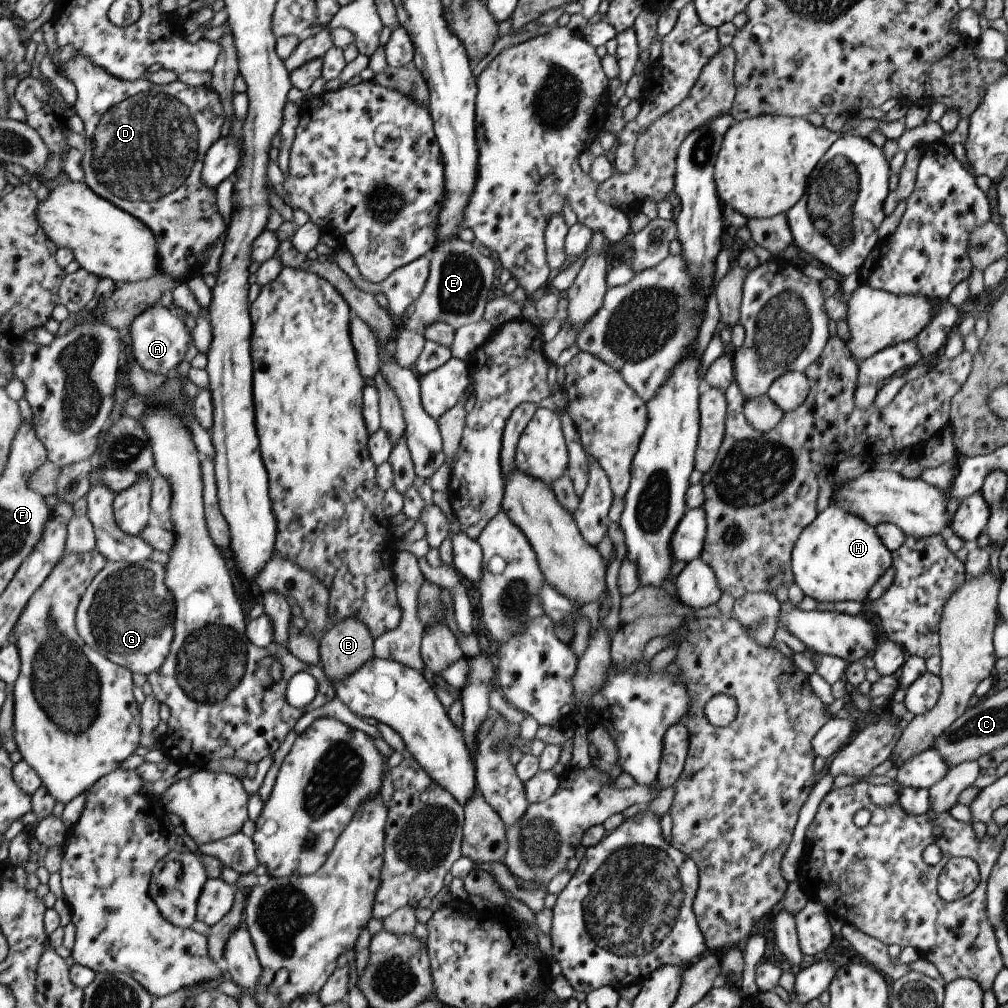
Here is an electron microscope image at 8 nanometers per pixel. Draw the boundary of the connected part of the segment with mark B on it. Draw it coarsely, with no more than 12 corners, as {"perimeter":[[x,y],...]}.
{"perimeter":[[359,620],[332,624],[319,644],[331,682],[373,657],[375,640]]}

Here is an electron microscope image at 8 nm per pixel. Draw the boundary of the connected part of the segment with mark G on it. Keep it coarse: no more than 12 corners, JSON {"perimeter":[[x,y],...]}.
{"perimeter":[[108,561],[80,635],[132,672],[167,660],[176,598],[166,565]]}

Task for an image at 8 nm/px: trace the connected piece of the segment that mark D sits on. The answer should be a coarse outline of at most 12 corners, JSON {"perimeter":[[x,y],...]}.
{"perimeter":[[61,72],[84,181],[189,285],[228,232],[203,178],[213,87]]}

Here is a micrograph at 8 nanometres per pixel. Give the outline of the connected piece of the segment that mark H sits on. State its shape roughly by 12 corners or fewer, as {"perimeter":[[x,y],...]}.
{"perimeter":[[831,500],[790,552],[816,602],[865,603],[890,567],[875,529]]}

